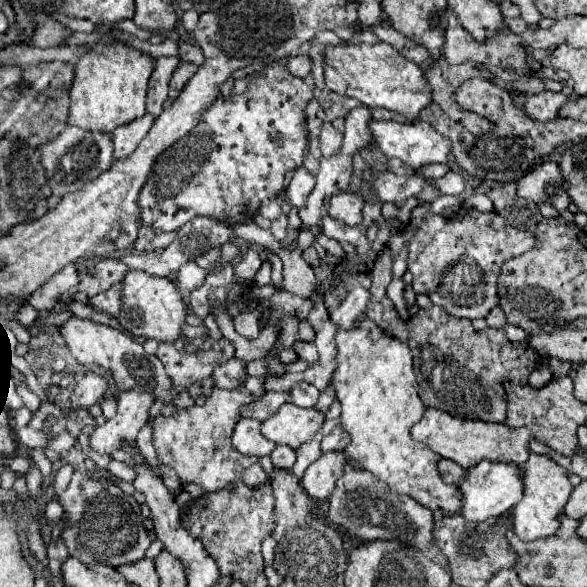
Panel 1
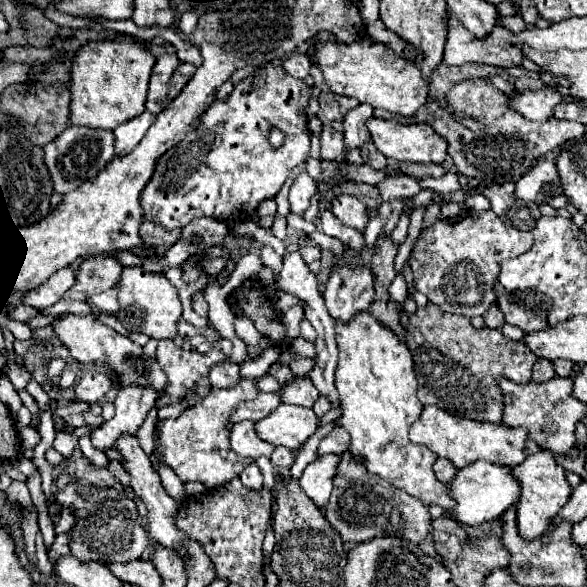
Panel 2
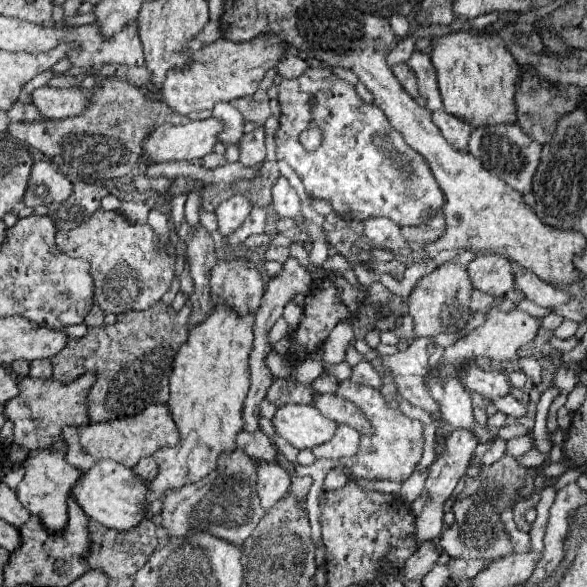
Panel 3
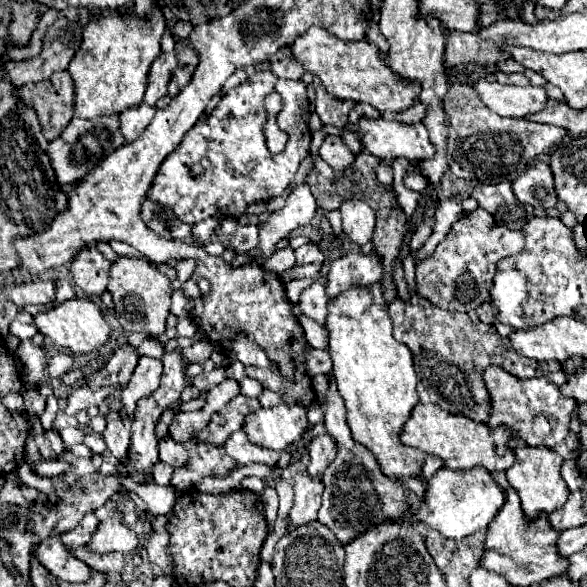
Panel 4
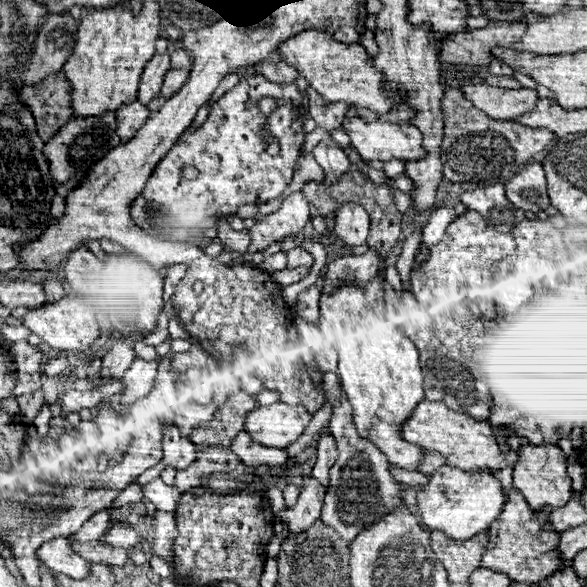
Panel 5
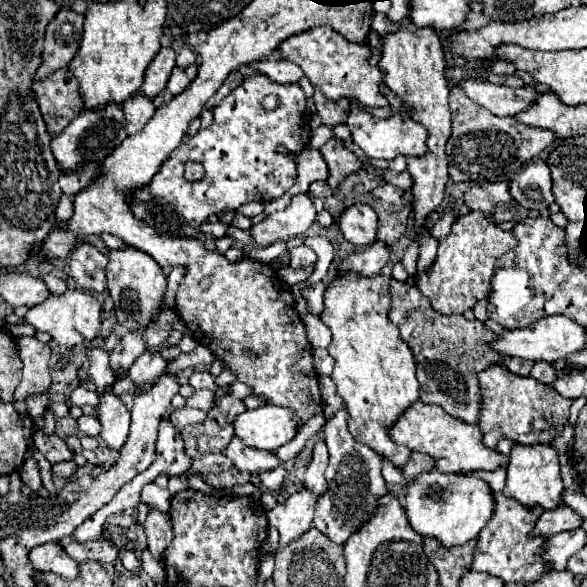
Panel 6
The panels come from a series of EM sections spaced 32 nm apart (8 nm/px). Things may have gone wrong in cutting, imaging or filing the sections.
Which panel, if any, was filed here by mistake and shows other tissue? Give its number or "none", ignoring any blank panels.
none

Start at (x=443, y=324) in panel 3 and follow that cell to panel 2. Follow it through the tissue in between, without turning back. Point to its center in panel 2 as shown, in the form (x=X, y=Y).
(x=149, y=303)

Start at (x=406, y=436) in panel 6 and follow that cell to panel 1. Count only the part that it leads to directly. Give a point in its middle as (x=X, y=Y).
(x=465, y=441)

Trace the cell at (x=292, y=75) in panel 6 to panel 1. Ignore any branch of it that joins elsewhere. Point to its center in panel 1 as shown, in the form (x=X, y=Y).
(x=300, y=66)

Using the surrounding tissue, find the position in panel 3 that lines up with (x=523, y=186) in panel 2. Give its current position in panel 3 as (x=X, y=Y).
(x=63, y=186)

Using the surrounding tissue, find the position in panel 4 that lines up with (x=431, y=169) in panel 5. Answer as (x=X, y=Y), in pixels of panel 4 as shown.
(x=437, y=167)

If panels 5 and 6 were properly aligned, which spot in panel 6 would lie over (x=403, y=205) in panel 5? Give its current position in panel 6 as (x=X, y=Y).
(x=409, y=203)

